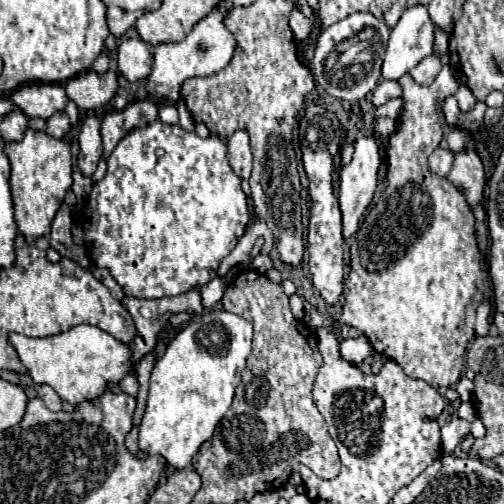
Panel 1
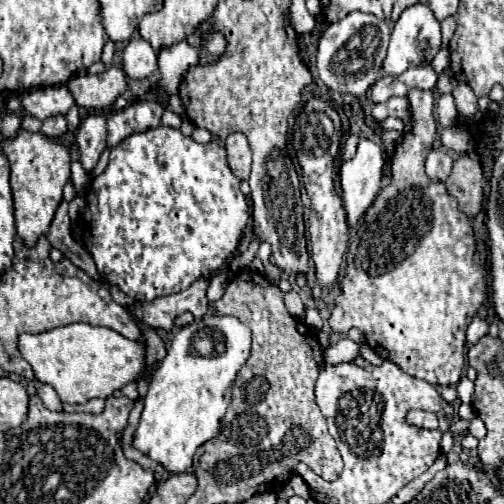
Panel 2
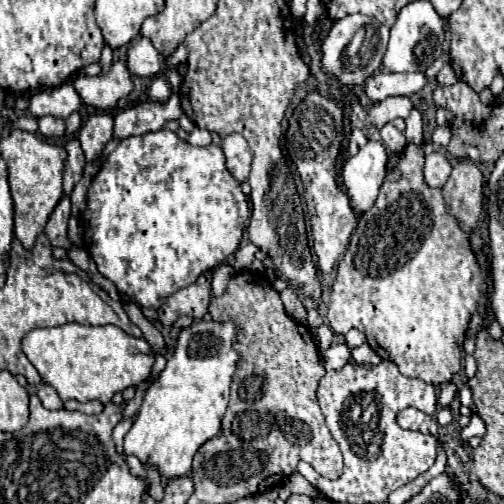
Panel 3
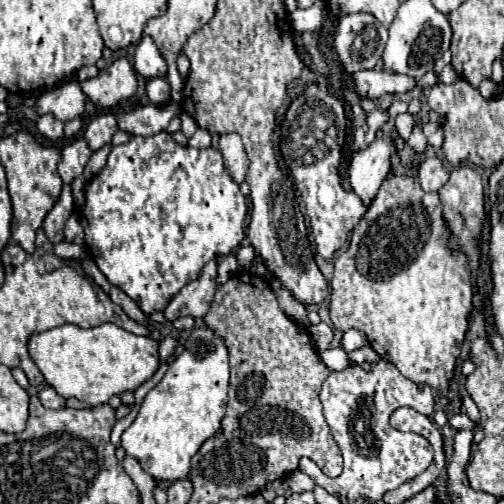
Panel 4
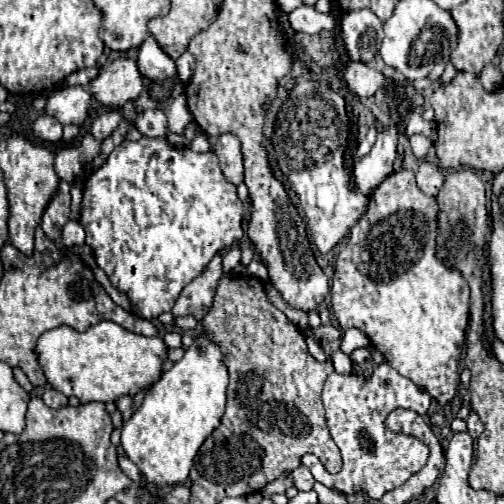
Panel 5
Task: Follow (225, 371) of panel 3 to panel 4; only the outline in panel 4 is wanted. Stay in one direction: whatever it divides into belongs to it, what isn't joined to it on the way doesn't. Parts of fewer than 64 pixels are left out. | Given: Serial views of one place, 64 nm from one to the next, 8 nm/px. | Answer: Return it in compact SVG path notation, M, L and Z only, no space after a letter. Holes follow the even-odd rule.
M208 326L190 330L182 352L168 364L164 378L146 394L134 424L122 434L122 448L134 456L154 480L182 480L198 448L220 430L228 400L230 354L226 342Z

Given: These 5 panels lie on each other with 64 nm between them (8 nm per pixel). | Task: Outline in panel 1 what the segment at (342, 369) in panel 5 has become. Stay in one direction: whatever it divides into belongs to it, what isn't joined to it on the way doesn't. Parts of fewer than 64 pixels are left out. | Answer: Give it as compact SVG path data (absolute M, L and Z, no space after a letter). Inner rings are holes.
M360 334L358 338L342 340L340 342L340 354L342 354L342 358L346 358L352 364L360 364L364 358L374 354L374 348L368 344L368 338Z

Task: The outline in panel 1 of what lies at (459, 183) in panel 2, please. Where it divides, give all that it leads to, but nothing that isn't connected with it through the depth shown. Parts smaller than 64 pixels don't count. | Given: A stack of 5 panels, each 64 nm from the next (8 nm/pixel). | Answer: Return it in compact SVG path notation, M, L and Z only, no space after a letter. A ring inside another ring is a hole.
M474 150L456 152L452 170L446 178L466 194L466 200L470 206L476 206L480 202L484 184L486 184L486 176L484 176L482 160Z

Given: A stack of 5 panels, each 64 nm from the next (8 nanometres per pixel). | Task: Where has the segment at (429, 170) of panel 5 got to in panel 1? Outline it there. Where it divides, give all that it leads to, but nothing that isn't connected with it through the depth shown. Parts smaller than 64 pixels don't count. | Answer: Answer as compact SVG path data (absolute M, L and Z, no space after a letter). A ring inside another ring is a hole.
M436 148L430 158L428 158L428 166L432 172L436 172L438 176L446 176L452 168L452 160L454 160L454 152L448 148Z

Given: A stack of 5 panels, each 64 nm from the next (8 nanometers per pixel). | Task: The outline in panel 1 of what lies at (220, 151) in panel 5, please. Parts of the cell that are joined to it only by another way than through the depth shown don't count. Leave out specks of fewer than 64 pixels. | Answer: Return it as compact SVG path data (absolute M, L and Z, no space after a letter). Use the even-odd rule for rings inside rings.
M238 130L228 138L228 162L232 170L248 180L252 172L252 150L250 150L250 138L248 132Z

